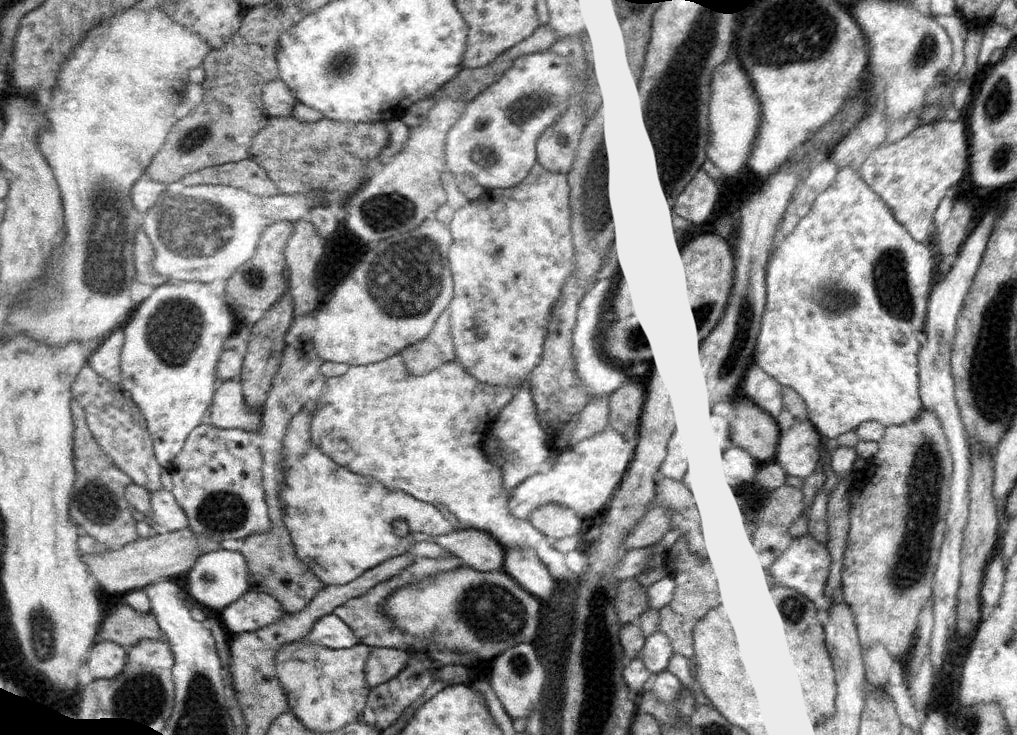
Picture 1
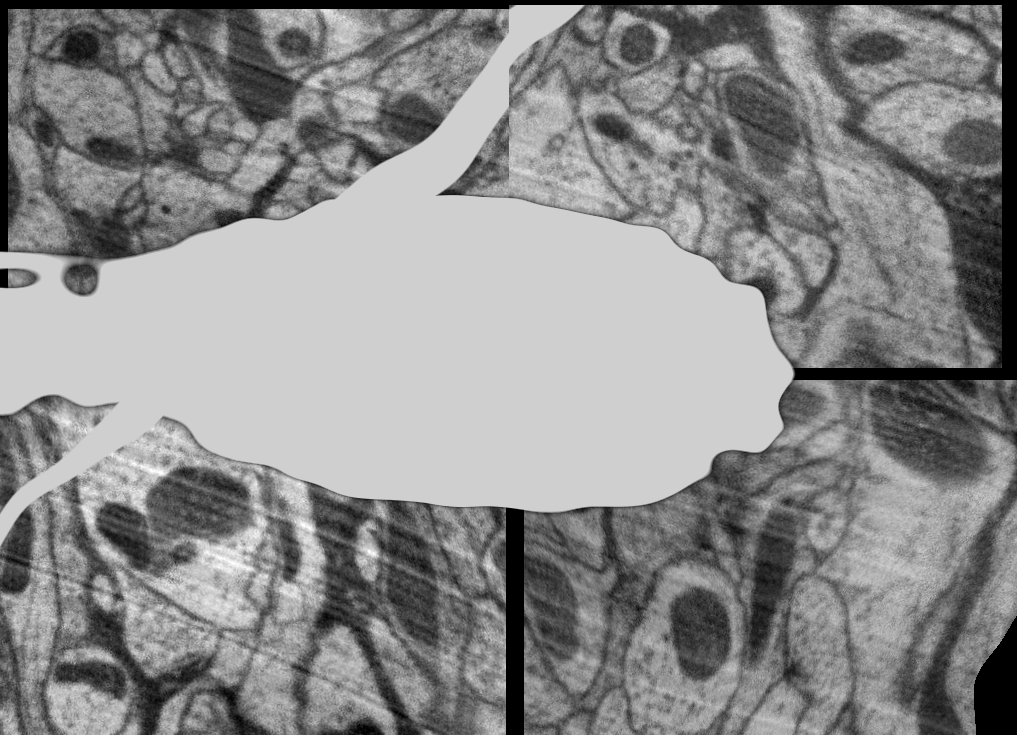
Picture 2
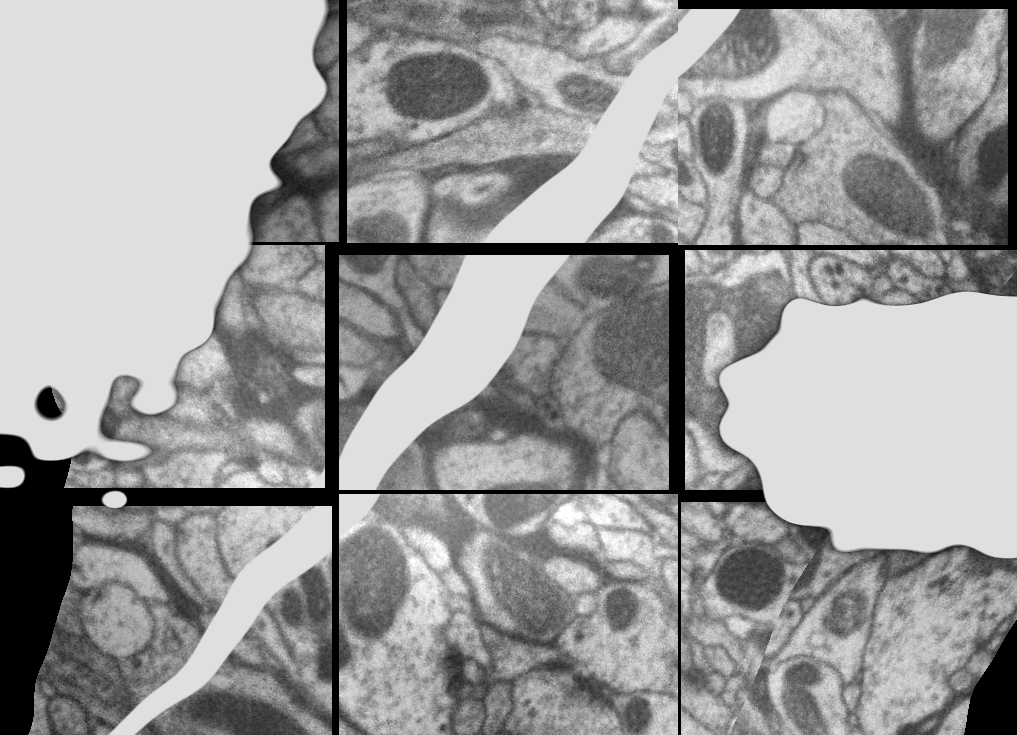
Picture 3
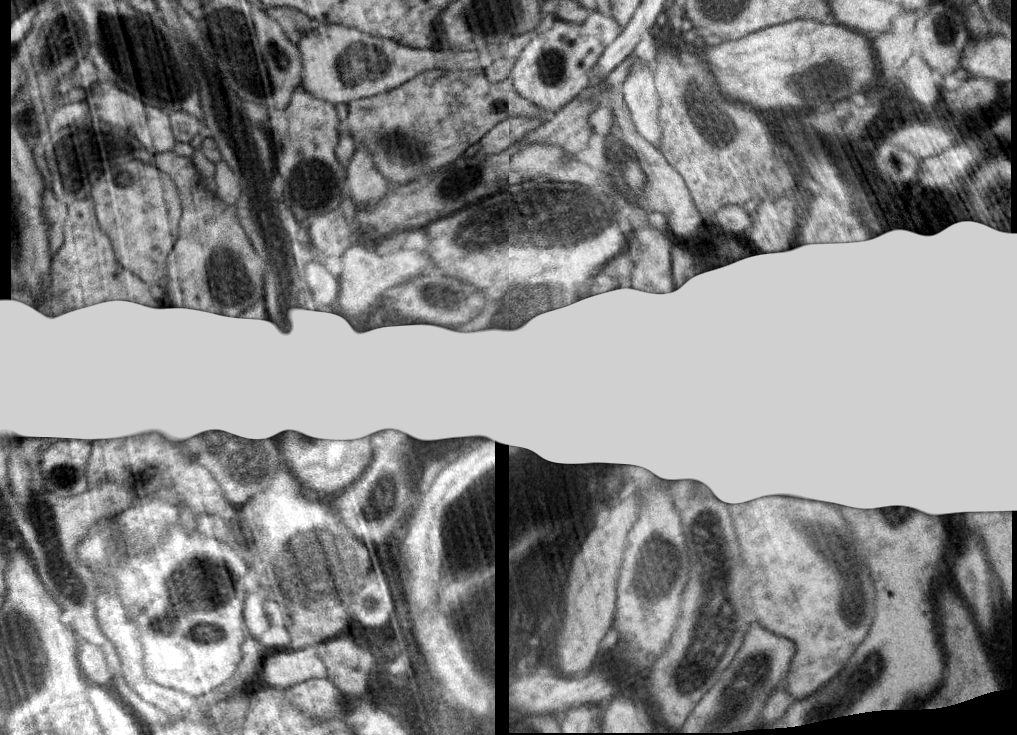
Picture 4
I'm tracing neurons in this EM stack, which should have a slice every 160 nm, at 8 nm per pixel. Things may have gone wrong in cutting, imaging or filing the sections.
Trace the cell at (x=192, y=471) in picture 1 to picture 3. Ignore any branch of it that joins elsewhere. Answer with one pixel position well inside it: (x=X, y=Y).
(x=844, y=286)

